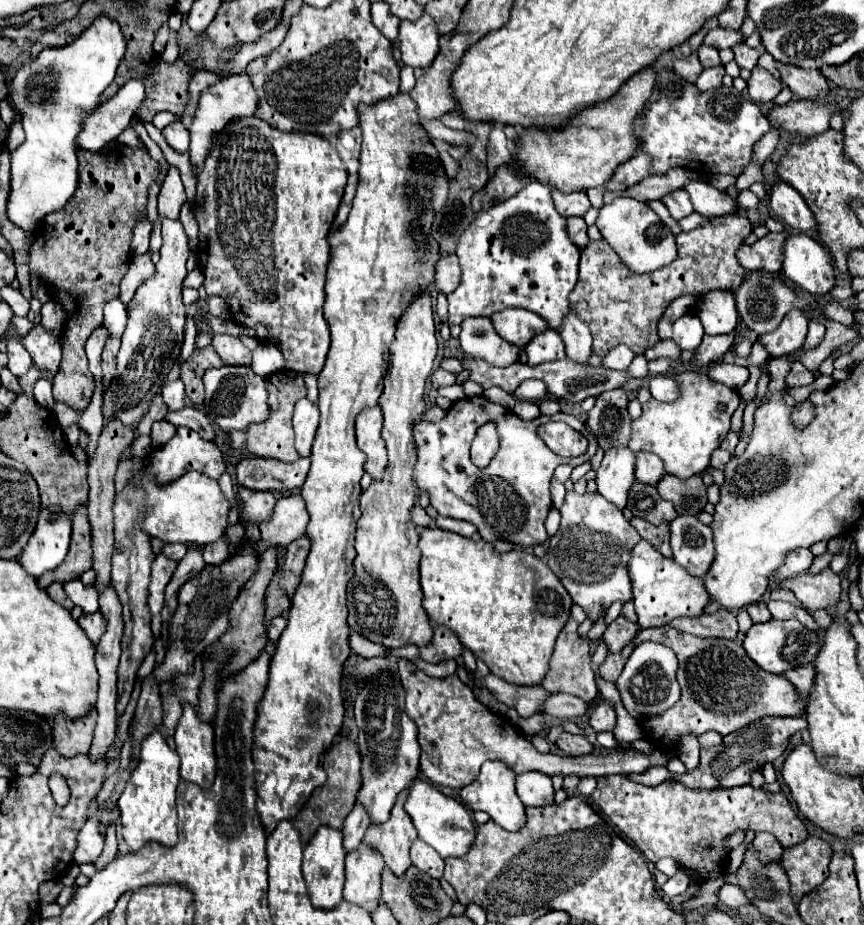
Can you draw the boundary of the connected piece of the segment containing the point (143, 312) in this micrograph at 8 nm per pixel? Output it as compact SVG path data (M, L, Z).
M176 220L162 222L162 248L156 272L148 278L128 302L128 322L122 334L122 346L116 356L118 378L104 394L104 418L118 418L124 426L138 424L156 394L156 378L162 378L180 358L180 348L184 342L186 308L182 302L182 282L188 274L186 260L190 256L188 238L182 224Z

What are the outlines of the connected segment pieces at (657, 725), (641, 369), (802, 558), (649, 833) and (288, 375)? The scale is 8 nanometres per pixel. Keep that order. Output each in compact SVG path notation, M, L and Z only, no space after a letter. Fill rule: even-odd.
M664 626L640 630L634 646L640 642L668 642L668 648L676 652L680 664L678 682L682 686L682 698L678 700L678 704L674 704L658 718L642 720L644 728L650 730L650 740L658 748L672 750L688 732L700 736L708 730L716 730L718 734L726 736L764 716L802 716L808 706L808 696L800 696L794 684L790 684L784 674L764 672L734 640L698 638Z
M644 354L634 356L634 360L632 360L632 364L628 366L626 372L628 372L630 378L644 378L644 376L648 376L648 362L646 362Z
M796 548L796 550L788 552L788 556L786 556L784 564L778 568L778 572L770 574L770 578L768 578L770 584L782 582L782 580L786 580L790 576L796 576L796 574L806 572L810 568L812 560L814 560L814 554L810 550L806 550L806 548Z
M602 776L590 798L650 862L656 864L660 858L670 856L698 882L714 880L724 872L730 854L724 840L738 830L752 830L756 834L770 832L784 848L796 846L808 836L804 822L796 816L792 806L788 806L784 792L772 794L764 788L752 788L750 784L738 788L692 790L678 780L644 786L628 780L628 776ZM702 844L710 844L710 848L702 848Z
M280 370L266 378L266 390L268 390L268 404L270 404L270 416L260 424L250 424L246 428L246 450L254 456L264 458L276 458L282 462L294 462L298 454L294 452L294 432L292 432L292 410L294 404L306 396L304 378L298 372L292 370Z

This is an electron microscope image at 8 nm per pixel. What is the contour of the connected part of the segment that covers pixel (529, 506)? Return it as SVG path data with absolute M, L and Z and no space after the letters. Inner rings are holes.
M482 396L462 398L454 402L440 422L414 424L414 444L418 462L414 466L418 492L428 492L430 504L442 516L472 522L486 542L508 540L522 548L532 548L548 540L544 520L552 508L550 480L560 458L542 442L536 428L550 420L564 420L574 430L586 434L588 446L598 446L590 428L572 414L558 412L556 416L538 416L536 420L522 420L500 404L488 402ZM484 422L494 422L498 428L500 448L486 468L476 468L470 460L470 444L476 430Z

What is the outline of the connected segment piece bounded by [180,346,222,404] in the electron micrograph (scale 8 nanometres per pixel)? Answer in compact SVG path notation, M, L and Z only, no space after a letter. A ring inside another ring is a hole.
M210 346L194 350L192 356L180 364L180 380L184 382L186 396L192 398L192 404L204 402L202 376L208 368L216 368L216 366L222 366L222 360Z

